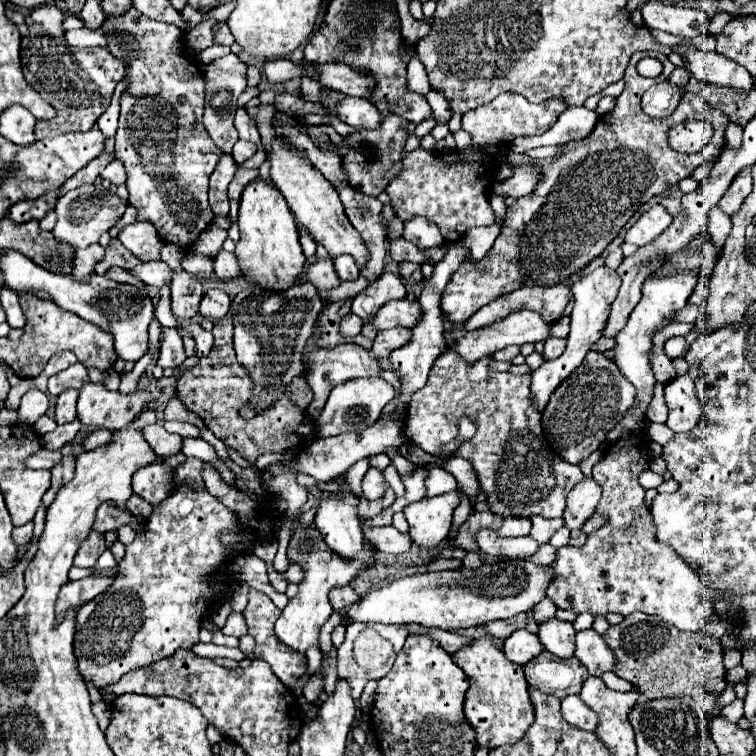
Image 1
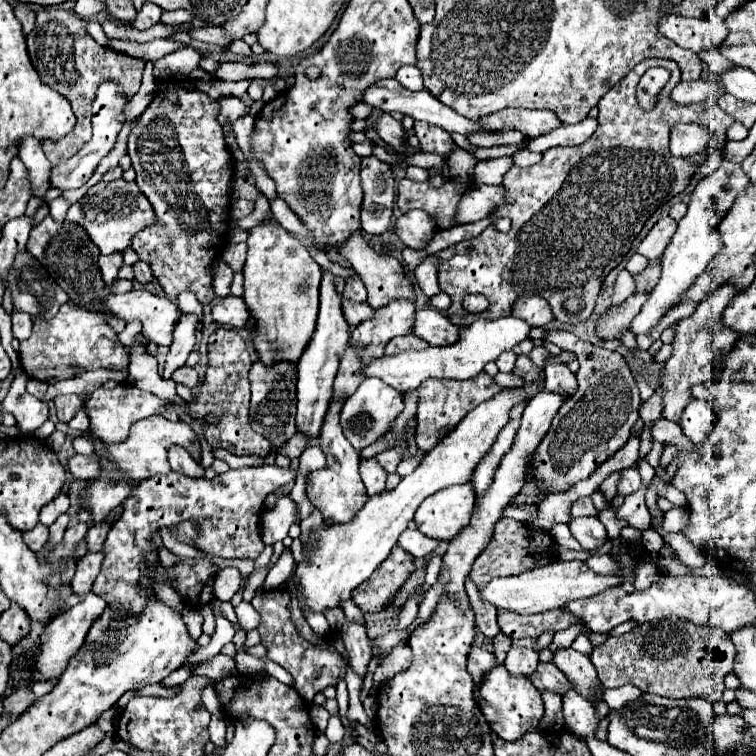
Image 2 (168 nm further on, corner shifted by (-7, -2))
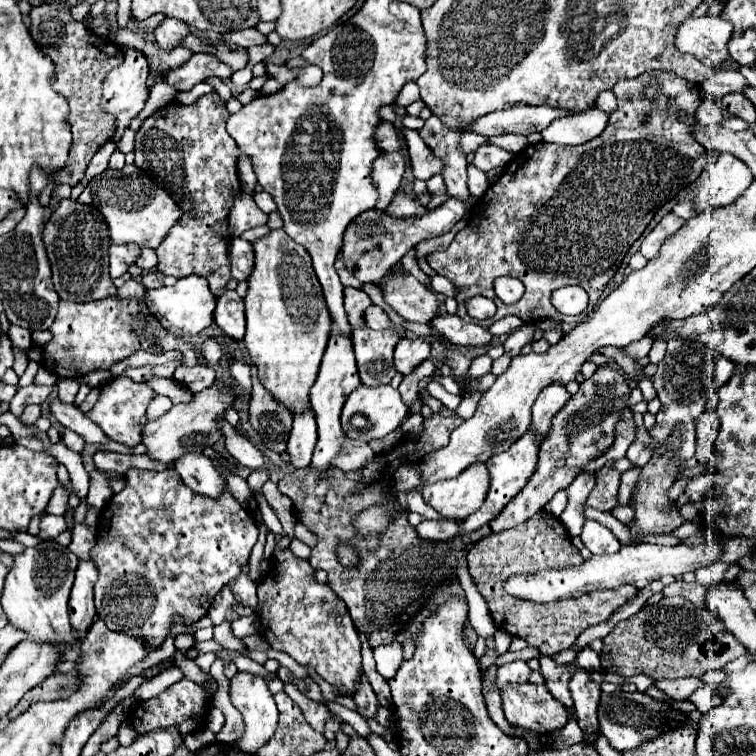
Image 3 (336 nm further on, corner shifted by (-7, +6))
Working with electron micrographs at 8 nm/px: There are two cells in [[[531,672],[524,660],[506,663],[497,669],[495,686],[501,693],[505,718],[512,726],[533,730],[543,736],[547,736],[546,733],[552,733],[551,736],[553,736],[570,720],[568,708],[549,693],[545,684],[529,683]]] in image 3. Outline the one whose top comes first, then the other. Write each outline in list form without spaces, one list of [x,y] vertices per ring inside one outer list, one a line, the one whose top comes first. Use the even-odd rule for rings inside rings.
[[[524,660],[506,663],[497,669],[495,686],[497,690],[502,691],[502,689],[507,686],[527,683],[530,679],[531,672],[532,670]]]
[[[522,683],[500,691],[505,718],[510,725],[551,736],[570,720],[568,708],[549,693],[545,684]]]

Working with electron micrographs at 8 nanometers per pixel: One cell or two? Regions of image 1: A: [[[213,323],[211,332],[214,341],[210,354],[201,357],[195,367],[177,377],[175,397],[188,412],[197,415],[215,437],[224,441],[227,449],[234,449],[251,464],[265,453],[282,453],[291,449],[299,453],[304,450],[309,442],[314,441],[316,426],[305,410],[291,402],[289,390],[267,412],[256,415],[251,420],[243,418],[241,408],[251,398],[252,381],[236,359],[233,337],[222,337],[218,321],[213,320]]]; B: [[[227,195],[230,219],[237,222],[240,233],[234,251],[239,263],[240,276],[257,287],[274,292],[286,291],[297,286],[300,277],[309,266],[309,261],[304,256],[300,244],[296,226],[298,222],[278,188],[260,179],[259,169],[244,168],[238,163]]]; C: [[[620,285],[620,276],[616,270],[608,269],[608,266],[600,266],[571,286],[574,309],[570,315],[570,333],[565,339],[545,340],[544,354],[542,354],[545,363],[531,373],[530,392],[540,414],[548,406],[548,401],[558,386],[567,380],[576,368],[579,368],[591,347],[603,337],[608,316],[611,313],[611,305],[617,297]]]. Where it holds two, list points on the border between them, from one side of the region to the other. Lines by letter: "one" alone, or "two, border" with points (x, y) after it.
A: one
B: two, border (259, 178), (241, 192), (237, 221)
C: two, border (565, 337), (565, 347), (561, 354), (554, 359), (545, 361)

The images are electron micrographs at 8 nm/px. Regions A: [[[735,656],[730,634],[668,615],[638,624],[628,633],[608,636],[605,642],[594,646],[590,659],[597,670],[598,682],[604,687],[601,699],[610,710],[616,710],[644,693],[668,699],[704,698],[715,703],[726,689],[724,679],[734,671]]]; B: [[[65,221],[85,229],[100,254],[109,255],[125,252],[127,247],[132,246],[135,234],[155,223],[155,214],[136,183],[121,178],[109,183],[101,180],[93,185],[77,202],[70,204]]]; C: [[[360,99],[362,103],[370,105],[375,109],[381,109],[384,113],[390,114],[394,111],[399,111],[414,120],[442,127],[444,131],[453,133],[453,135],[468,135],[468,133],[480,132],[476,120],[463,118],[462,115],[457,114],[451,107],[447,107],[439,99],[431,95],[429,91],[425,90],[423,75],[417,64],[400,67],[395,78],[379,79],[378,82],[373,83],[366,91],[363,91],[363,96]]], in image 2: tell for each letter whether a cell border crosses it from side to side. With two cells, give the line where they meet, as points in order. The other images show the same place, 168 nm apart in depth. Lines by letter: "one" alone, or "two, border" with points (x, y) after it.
A: two, border (604, 688), (629, 683), (636, 686), (642, 693)
B: one
C: two, border (394, 78), (410, 90), (421, 90), (424, 88)

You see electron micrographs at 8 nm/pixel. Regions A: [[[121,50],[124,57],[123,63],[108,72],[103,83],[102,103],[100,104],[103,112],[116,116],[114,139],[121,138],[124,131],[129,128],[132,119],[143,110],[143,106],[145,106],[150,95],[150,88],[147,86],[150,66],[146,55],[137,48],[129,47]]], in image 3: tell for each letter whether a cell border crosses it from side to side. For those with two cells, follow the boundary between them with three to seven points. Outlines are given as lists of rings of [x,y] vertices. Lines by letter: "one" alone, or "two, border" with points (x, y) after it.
A: one

